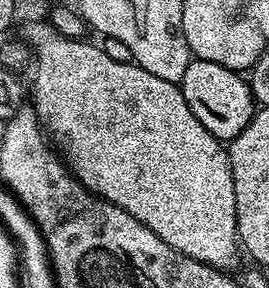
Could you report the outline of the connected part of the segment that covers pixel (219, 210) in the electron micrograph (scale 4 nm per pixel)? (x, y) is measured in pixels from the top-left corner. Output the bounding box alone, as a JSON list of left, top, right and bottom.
[22,19,241,270]

